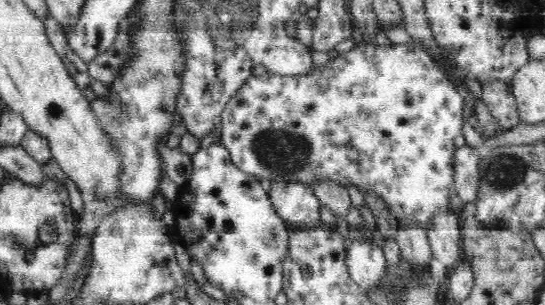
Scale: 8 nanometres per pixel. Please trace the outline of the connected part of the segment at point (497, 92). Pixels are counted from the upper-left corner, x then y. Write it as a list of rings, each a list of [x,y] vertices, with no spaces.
[[[491,80],[481,84],[481,87],[481,100],[500,127],[508,129],[521,123],[513,89],[507,80]]]

